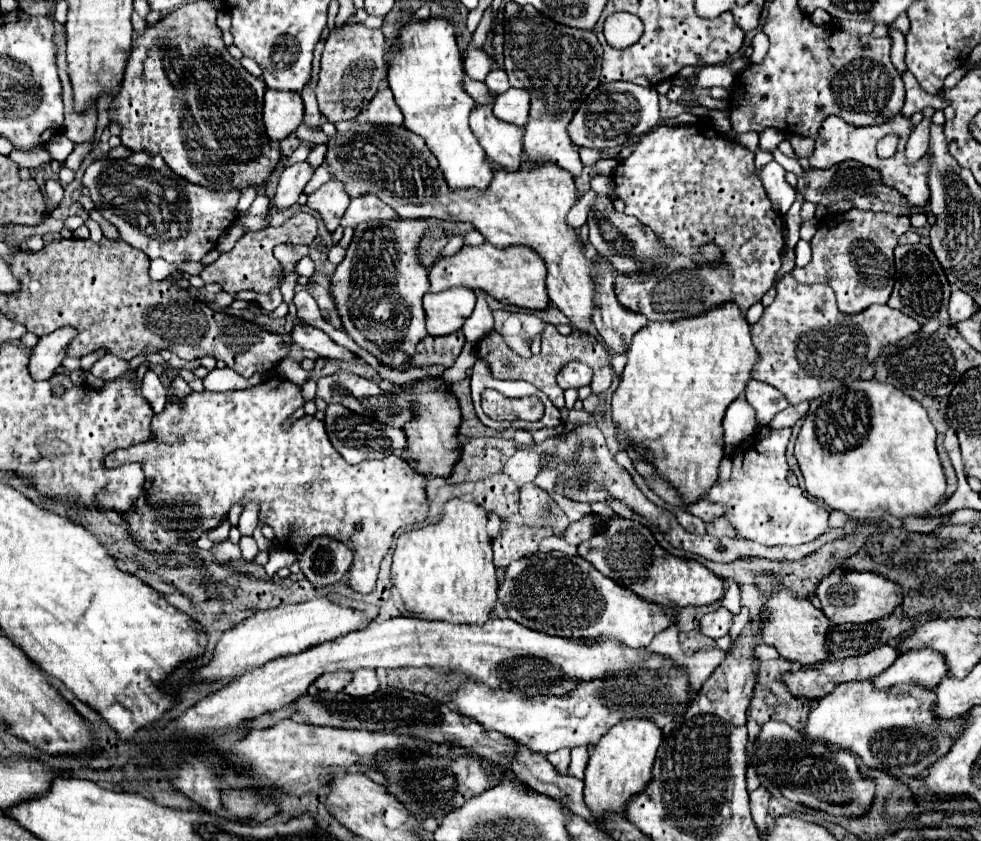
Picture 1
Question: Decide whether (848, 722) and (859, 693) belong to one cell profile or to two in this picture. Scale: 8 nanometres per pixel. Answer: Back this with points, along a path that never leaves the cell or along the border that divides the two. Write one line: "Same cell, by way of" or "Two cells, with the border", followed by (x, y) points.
Same cell, by way of (843, 706)

